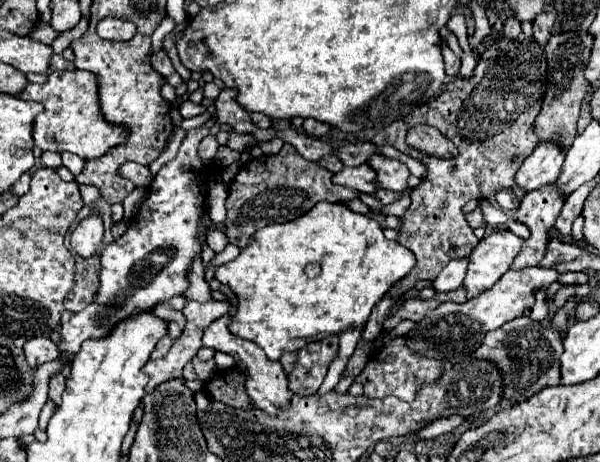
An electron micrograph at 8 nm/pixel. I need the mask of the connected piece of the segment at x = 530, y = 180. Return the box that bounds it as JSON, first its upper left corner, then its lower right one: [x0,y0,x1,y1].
[516,141,564,191]

